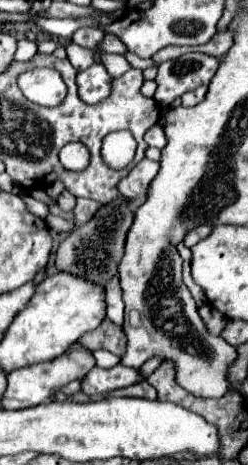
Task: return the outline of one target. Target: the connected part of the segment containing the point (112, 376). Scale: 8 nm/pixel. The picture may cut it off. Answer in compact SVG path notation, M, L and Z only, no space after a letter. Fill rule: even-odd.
M115 365L111 369L103 369L103 367L93 367L81 381L81 391L85 395L105 395L111 393L115 389L121 387L129 387L137 381L141 381L143 377L139 375L137 369L131 367L123 367L123 365Z

